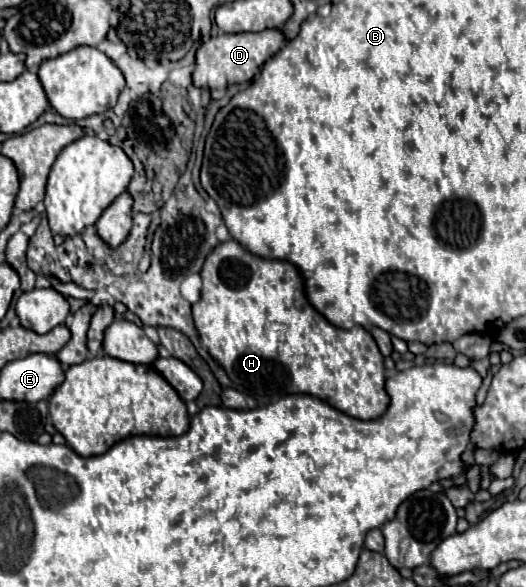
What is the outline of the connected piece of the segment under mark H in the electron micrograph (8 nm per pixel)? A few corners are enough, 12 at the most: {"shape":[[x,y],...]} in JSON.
{"shape":[[236,240],[192,306],[210,356],[264,404],[386,412],[384,357],[336,328],[294,264]]}

